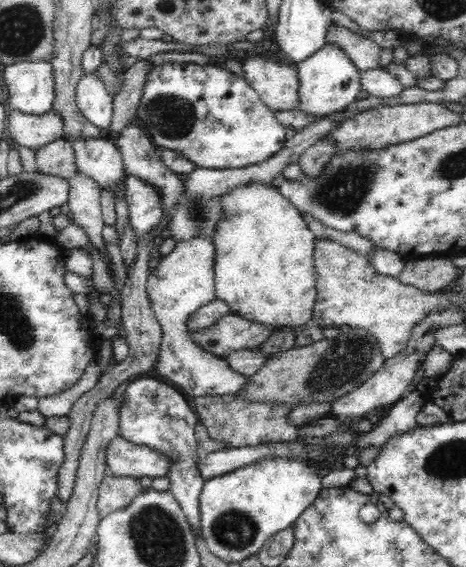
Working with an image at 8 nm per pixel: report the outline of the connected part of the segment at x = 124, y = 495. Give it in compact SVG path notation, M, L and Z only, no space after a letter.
M107 474L98 488L98 515L102 519L116 509L127 508L137 495L144 492L139 479L133 476L115 477Z

